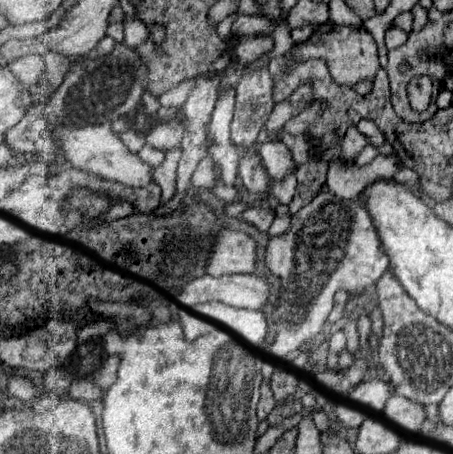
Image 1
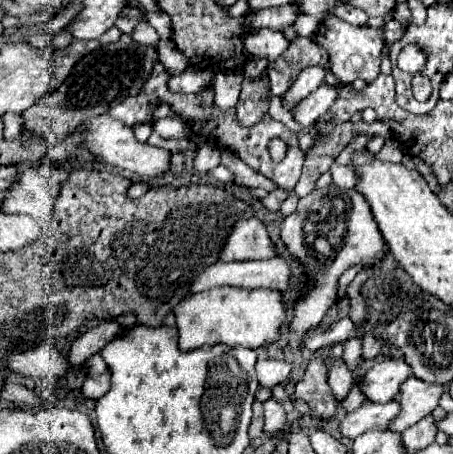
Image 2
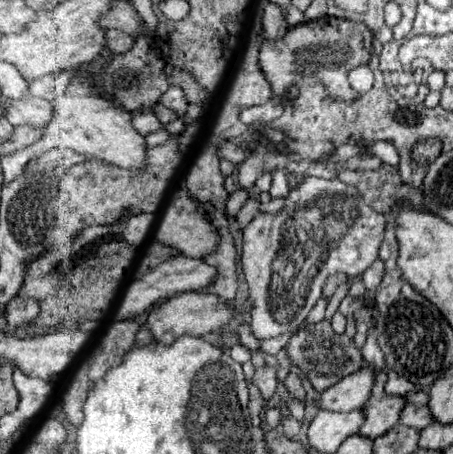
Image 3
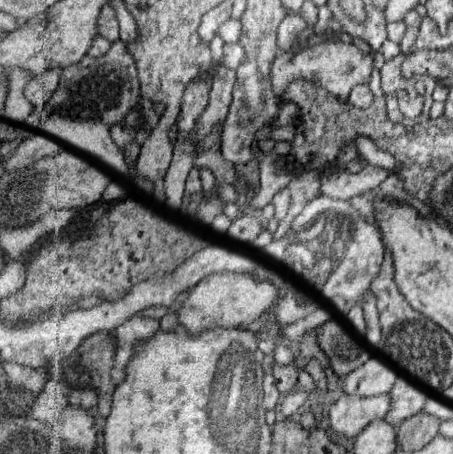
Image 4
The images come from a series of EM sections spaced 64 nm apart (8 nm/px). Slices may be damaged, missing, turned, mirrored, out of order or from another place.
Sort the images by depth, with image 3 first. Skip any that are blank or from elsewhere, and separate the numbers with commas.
3, 4, 1, 2

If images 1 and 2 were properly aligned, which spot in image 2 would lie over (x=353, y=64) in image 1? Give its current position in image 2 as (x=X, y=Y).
(x=355, y=60)

